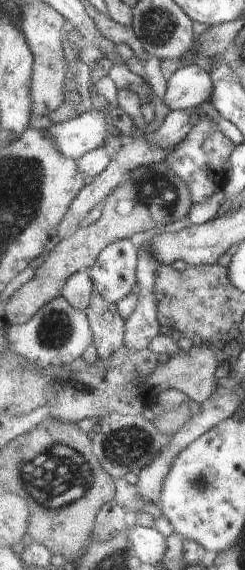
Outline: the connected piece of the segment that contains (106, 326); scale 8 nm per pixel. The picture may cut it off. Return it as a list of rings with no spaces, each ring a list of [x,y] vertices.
[[[95,293],[87,310],[94,330],[95,346],[102,359],[109,360],[126,346],[126,320],[118,304],[109,302],[101,293]]]

